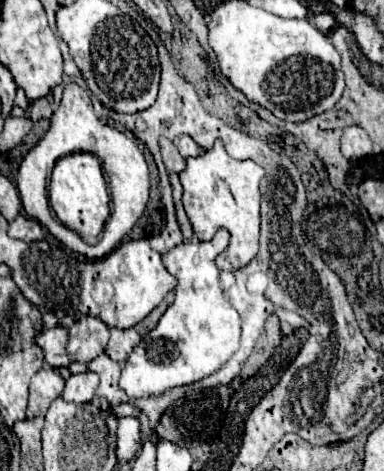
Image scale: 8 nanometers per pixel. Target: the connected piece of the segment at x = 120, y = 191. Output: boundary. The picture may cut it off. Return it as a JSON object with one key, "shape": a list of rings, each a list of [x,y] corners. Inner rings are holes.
{"shape":[[[70,82],[64,88],[64,96],[60,106],[50,118],[50,130],[44,134],[44,138],[28,152],[28,156],[22,160],[18,176],[16,176],[20,200],[24,206],[24,212],[32,218],[36,218],[44,228],[50,230],[52,236],[56,236],[62,244],[66,244],[70,250],[84,254],[88,258],[104,258],[110,254],[118,242],[126,236],[128,230],[136,224],[140,214],[146,208],[148,202],[148,190],[150,190],[150,178],[148,178],[148,166],[144,160],[142,150],[138,148],[136,142],[128,140],[120,130],[102,124],[92,108],[92,100],[86,90],[82,90],[78,84]],[[72,152],[90,152],[96,154],[102,162],[108,188],[110,188],[110,218],[106,220],[106,230],[100,238],[98,244],[90,246],[73,230],[64,226],[52,212],[48,204],[48,178],[52,174],[52,168],[60,156],[68,156]]]}

